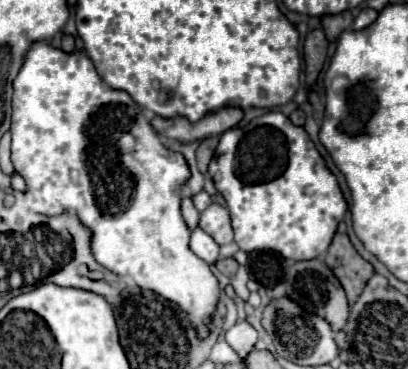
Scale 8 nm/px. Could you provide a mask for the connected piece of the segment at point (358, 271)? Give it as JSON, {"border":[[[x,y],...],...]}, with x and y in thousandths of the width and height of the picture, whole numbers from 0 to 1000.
{"border":[[[824,634],[819,640],[819,650],[804,672],[804,688],[799,688],[799,721],[819,737],[819,748],[843,775],[858,824],[868,824],[877,813],[897,764],[917,743],[912,715],[897,710],[873,683],[853,634]]]}

